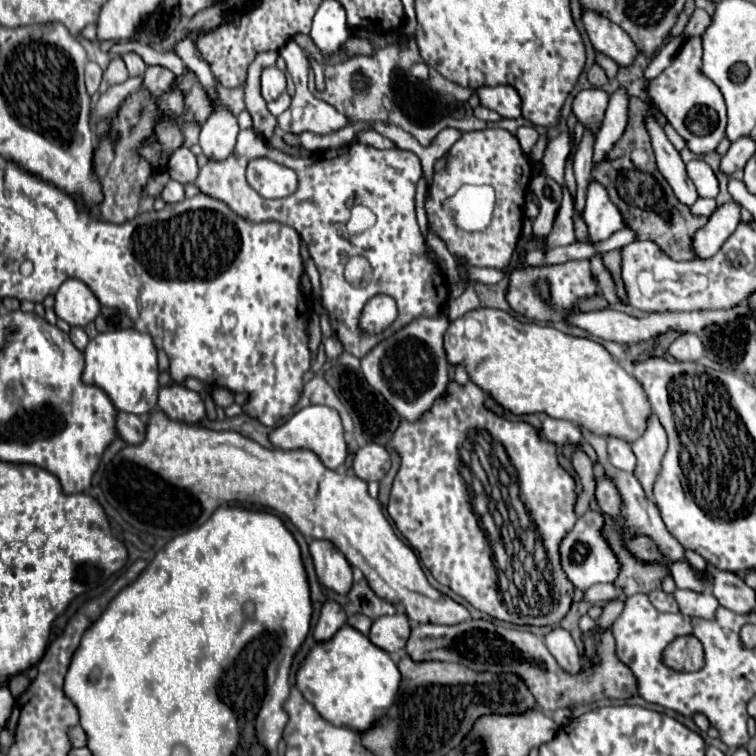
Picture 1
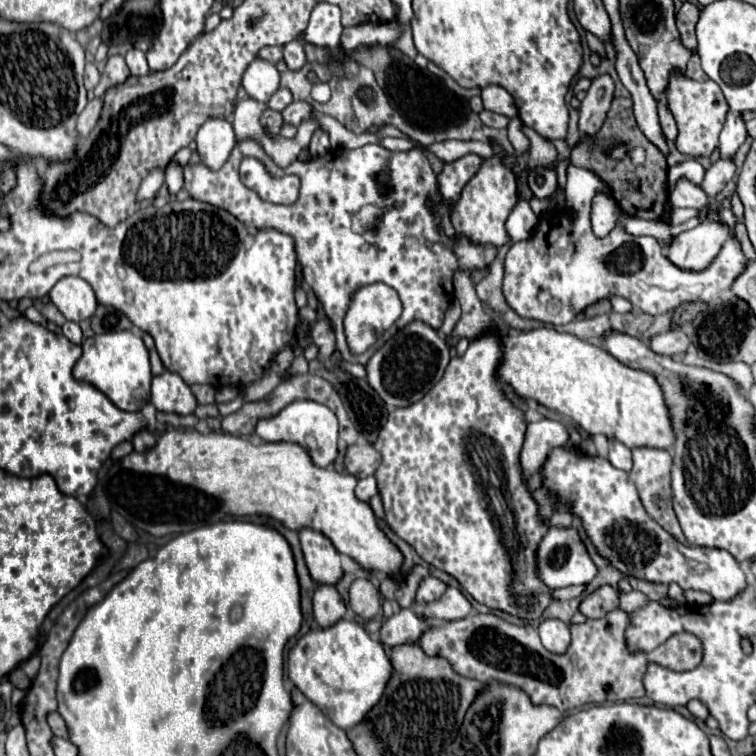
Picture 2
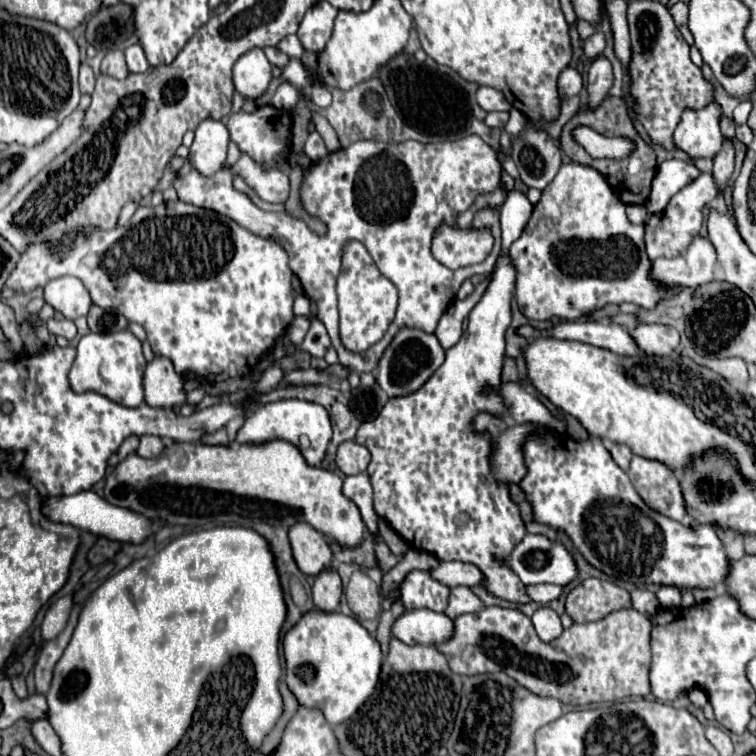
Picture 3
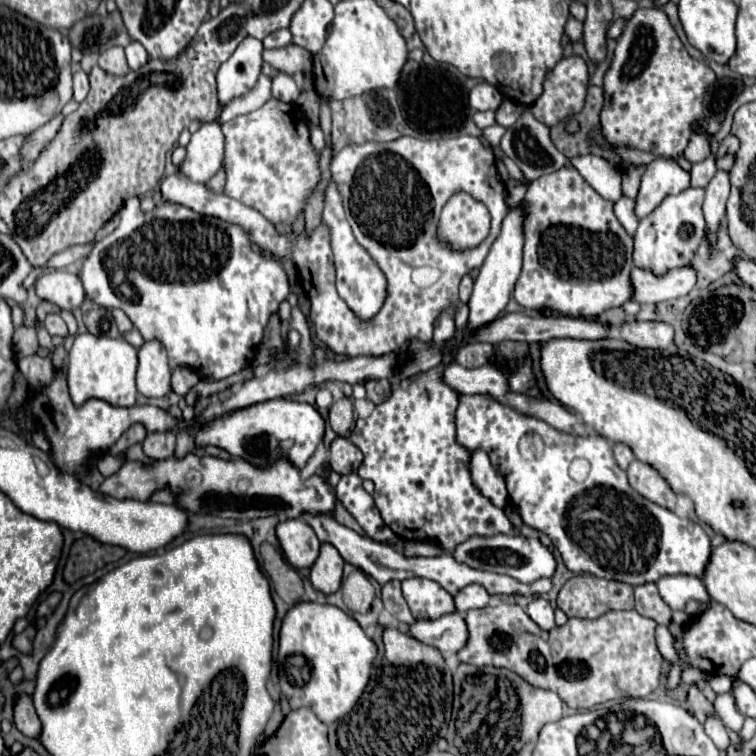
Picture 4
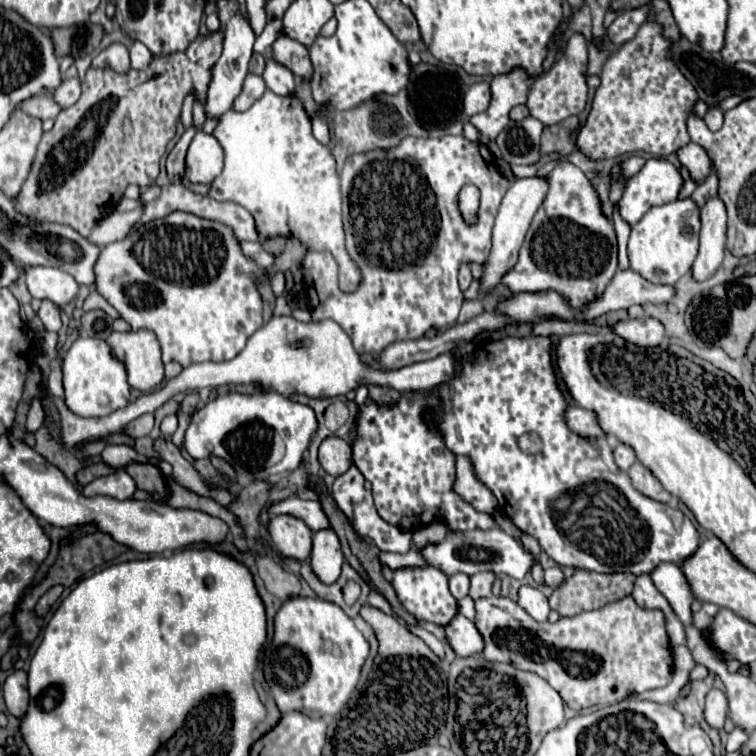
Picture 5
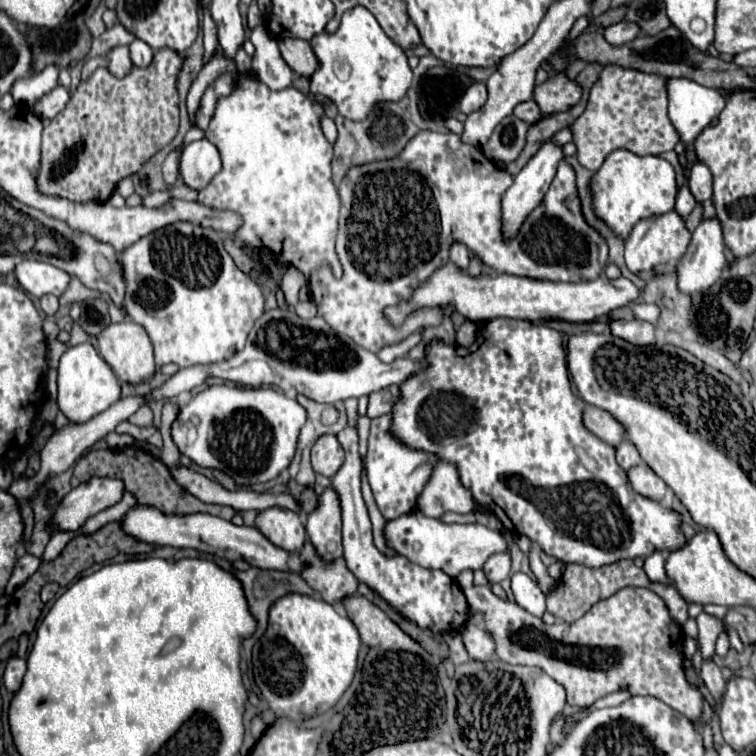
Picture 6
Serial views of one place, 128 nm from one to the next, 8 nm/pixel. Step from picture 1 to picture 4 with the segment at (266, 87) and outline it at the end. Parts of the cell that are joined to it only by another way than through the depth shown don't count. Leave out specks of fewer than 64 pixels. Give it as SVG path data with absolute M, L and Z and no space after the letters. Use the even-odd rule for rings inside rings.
M248 38L220 66L216 76L220 104L228 104L232 98L242 96L256 86L264 64L262 52L264 52L262 42L256 38Z

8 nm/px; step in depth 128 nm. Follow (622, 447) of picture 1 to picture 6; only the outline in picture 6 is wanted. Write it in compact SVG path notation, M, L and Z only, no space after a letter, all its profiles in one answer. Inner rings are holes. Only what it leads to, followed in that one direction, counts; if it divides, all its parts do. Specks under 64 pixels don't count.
M624 440L624 442L620 442L620 444L616 446L616 462L620 464L620 468L630 470L632 466L638 466L638 464L642 462L642 458L640 458L636 446L634 446L632 442Z

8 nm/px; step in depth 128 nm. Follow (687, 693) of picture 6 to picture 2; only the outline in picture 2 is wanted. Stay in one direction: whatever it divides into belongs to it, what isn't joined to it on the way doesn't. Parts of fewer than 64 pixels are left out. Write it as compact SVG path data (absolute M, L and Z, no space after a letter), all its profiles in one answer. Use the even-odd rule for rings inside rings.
M612 610L600 620L572 624L572 644L564 656L550 654L532 626L514 626L494 614L474 614L438 624L422 632L418 644L428 656L446 658L460 676L480 682L504 682L524 690L532 704L556 706L560 712L598 702L618 702L644 696L642 676L648 656L630 654L624 640L628 614Z

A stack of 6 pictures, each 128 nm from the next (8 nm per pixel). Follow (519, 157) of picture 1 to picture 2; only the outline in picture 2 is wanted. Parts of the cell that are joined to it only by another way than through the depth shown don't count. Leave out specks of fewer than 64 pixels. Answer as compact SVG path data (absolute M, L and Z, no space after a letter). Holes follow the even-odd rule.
M496 140L490 142L494 154L490 158L482 158L478 172L464 184L460 198L450 204L450 222L454 230L468 238L472 244L492 244L496 248L510 242L506 232L506 220L518 202L518 188L516 188L516 174L504 164L510 156Z

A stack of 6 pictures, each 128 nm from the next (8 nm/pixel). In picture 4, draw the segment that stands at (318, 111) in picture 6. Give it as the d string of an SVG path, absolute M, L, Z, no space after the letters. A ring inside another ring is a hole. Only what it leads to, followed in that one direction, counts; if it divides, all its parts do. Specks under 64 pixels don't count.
M270 98L262 108L236 116L234 120L222 124L222 132L226 136L226 168L228 168L228 180L224 186L224 194L228 194L234 200L240 200L242 204L248 204L256 208L260 214L264 214L268 220L288 222L292 224L298 216L298 212L306 206L306 200L310 196L310 190L320 180L318 172L318 154L312 150L310 138L308 138L308 126L304 122L302 112L292 106L284 104L276 98ZM328 186L328 190L326 190L326 204L324 204L322 220L332 230L332 250L334 250L334 256L336 256L336 276L338 276L336 288L338 288L338 294L348 304L348 308L354 312L354 316L358 320L368 322L384 306L386 296L388 296L388 282L386 282L382 270L378 268L378 264L366 252L366 248L356 242L356 238L352 234L352 228L348 226L348 222L344 218L340 196L336 194L336 190L332 186Z

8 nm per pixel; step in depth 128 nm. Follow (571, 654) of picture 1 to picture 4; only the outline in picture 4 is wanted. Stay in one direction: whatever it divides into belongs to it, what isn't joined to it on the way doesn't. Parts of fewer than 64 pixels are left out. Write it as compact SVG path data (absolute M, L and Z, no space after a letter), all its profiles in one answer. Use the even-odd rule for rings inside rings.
M534 598L530 604L528 604L528 616L544 630L544 632L550 632L552 628L556 628L556 622L554 622L554 608L548 604L548 600L544 598Z

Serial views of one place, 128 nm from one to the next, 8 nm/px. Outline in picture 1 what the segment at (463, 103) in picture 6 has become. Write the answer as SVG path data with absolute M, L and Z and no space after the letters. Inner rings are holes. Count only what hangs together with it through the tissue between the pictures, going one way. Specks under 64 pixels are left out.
M494 86L494 88L478 88L476 90L480 104L496 110L502 118L520 118L522 116L522 100L514 86Z

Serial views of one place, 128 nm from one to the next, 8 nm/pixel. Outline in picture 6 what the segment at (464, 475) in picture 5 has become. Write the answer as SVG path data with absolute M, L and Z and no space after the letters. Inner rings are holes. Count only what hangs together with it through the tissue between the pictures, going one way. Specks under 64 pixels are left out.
M438 462L432 480L426 484L424 492L418 496L418 510L430 518L440 518L444 512L468 514L478 510L480 504L472 492L462 484L456 464Z

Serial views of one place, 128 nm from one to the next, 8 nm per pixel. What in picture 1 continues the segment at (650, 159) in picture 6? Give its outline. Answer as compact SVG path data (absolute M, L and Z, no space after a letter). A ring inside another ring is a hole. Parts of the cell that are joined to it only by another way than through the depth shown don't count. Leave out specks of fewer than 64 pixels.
M704 160L688 162L686 172L688 172L688 178L694 182L698 196L702 196L702 198L716 198L718 196L718 192L720 192L718 178L716 178L714 170Z

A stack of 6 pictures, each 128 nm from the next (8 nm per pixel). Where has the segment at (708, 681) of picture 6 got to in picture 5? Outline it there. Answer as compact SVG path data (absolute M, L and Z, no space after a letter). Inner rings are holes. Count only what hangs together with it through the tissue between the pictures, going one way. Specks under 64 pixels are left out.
M710 690L706 696L706 706L704 706L704 720L708 722L710 728L716 728L718 732L724 730L724 722L726 722L726 714L728 714L728 700L724 696L724 692L720 690Z

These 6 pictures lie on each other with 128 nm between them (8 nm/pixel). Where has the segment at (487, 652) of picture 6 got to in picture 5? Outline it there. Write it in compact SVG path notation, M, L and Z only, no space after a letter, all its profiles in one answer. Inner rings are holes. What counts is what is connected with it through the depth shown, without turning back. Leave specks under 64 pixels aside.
M456 614L446 626L444 626L446 640L450 648L458 656L476 656L480 648L484 648L484 642L480 640L480 632L476 630L474 622L464 618L462 614Z

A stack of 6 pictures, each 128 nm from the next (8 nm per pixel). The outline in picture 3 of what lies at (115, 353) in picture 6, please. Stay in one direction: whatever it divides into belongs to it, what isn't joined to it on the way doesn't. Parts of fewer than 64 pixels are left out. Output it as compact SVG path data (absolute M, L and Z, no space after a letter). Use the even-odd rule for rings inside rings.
M156 356L144 372L144 400L154 408L180 408L186 404L184 380L170 360Z

